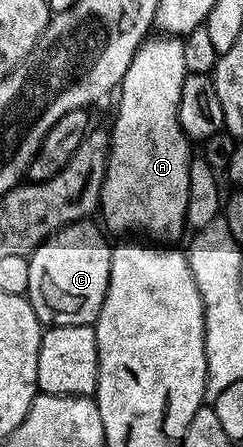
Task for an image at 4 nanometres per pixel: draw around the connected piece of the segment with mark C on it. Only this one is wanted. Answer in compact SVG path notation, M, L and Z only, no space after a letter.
M92 220L77 221L66 225L58 233L48 237L44 243L28 254L31 267L28 298L33 305L35 315L46 326L50 325L93 325L99 311L103 307L103 299L107 295L107 283L111 271L111 255L113 245L110 238L103 232L100 224L92 225Z

